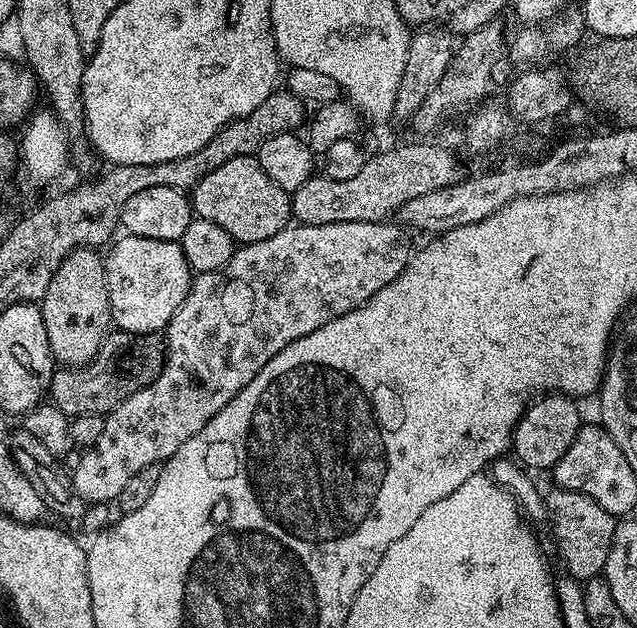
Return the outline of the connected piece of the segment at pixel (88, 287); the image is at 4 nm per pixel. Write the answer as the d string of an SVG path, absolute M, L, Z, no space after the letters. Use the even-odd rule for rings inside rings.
M78 247L56 269L48 293L40 301L44 329L48 329L48 345L55 364L62 367L84 367L93 363L100 345L112 330L110 298L106 280L106 264L97 250Z

